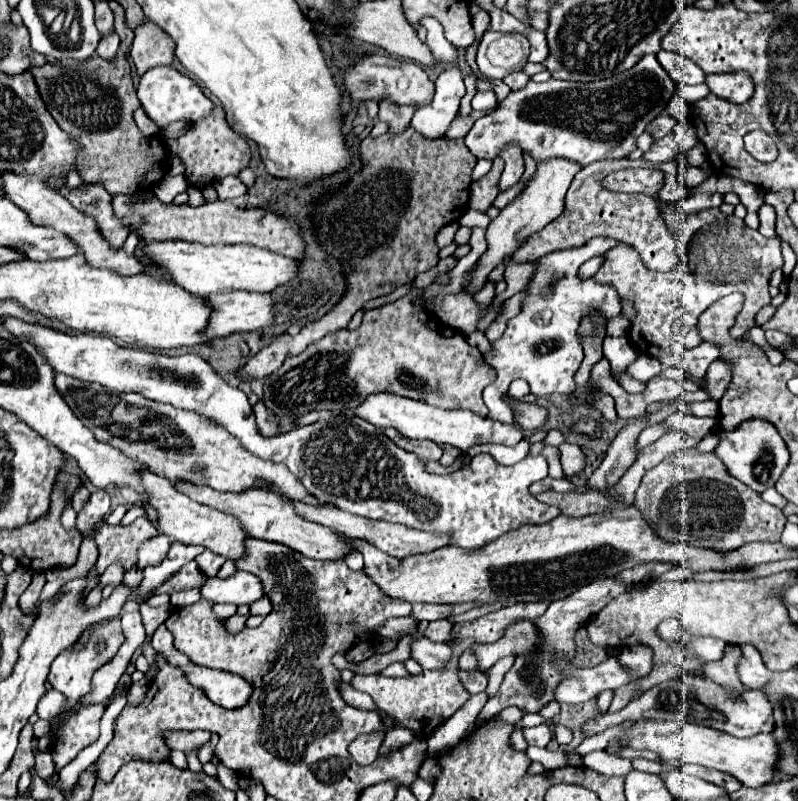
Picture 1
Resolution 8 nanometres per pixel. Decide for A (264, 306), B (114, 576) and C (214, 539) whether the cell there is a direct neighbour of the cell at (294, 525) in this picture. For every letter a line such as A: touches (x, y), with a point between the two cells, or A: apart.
A: apart
B: apart
C: touches (211, 507)

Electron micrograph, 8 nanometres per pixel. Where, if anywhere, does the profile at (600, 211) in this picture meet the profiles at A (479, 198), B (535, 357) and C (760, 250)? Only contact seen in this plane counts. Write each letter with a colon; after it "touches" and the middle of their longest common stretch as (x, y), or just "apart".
A: apart
B: touches (580, 245)
C: touches (644, 262)

